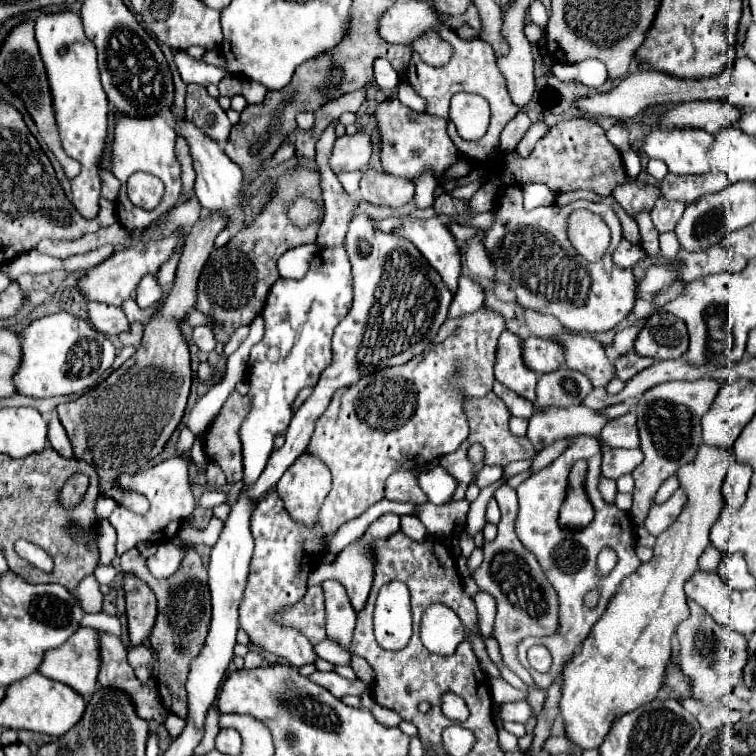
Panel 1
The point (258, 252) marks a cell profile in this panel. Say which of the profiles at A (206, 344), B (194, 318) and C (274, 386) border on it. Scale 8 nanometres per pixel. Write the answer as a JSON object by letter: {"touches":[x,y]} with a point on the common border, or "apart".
{"A":{"touches":[214,334]},"B":{"touches":[206,315]},"C":{"touches":[267,295]}}

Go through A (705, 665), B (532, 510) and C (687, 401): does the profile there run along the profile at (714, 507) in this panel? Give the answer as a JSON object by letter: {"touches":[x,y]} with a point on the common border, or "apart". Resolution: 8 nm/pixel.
{"A":{"touches":[675,634]},"B":{"touches":[600,617]},"C":{"touches":[691,460]}}

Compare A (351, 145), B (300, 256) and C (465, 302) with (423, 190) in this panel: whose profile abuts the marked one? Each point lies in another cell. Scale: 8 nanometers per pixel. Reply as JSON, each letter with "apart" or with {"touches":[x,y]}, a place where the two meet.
{"A":"apart","B":"apart","C":"apart"}

